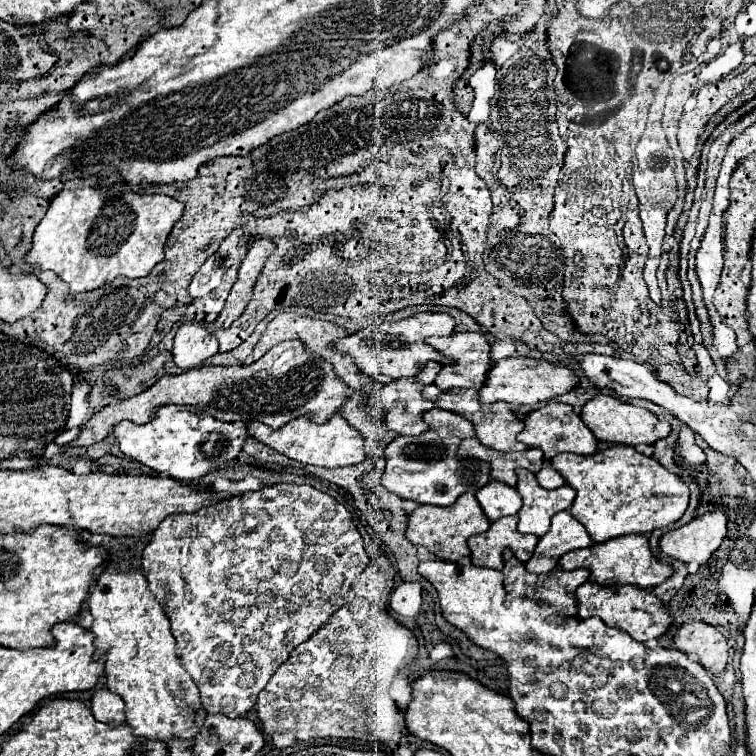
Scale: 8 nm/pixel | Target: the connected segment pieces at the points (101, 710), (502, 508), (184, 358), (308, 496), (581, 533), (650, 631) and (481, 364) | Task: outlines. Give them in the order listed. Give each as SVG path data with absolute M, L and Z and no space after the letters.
M108 688L98 690L92 696L92 714L98 722L118 726L124 722L124 700L120 694L110 692Z
M490 480L486 486L482 486L476 492L476 498L478 498L484 514L492 522L498 518L516 514L522 506L522 500L520 500L520 494L516 492L516 488L512 488L504 482L496 482L496 480Z
M186 322L174 336L174 364L178 368L200 368L218 352L218 340L200 324Z
M272 484L260 490L252 490L252 492L244 492L244 494L220 500L192 514L172 514L166 520L162 520L160 526L152 532L142 554L142 566L144 566L146 580L150 584L150 590L170 620L172 634L176 638L176 656L184 664L186 672L194 678L200 690L200 700L204 710L210 714L224 714L230 718L244 716L256 704L258 692L268 684L270 676L290 656L290 652L300 642L308 640L312 632L316 632L322 624L326 624L330 614L346 602L352 580L362 572L362 568L366 568L366 564L368 564L368 554L364 550L362 536L356 530L356 524L350 512L332 496L312 486L298 486L298 484Z
M566 510L558 512L552 520L550 532L542 536L536 544L532 558L524 564L528 572L534 574L548 574L556 568L560 556L570 550L592 546L594 540L586 532L586 528Z
M586 582L574 592L574 596L576 596L580 618L600 616L604 624L628 632L638 642L646 642L650 638L662 636L668 630L668 626L672 624L672 618L668 616L668 612L660 604L660 600L650 590L642 590L636 586L622 586L620 590L618 588L614 590L614 588L598 586L594 582Z
M454 332L446 338L434 338L430 336L426 342L430 342L432 348L436 348L442 356L450 358L450 364L444 364L438 378L436 378L436 386L440 390L452 390L452 388L474 388L478 390L482 386L482 380L486 380L486 372L490 370L490 348L488 342L484 338L484 334L480 332Z

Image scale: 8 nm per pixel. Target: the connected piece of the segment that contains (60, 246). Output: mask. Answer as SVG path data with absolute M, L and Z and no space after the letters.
M76 178L68 180L62 192L50 202L44 218L40 220L34 236L32 246L24 256L24 262L36 266L40 270L56 272L68 286L72 294L90 292L104 284L110 284L118 276L128 278L142 278L148 276L150 270L164 258L164 242L182 216L184 204L164 196L164 194L134 194L132 190L98 190L98 178Z

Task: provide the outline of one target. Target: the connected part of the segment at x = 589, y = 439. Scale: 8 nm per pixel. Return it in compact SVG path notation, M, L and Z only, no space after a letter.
M550 402L548 410L538 408L530 414L526 414L524 418L524 430L518 434L518 440L522 444L526 444L528 448L540 448L544 452L544 466L542 470L536 474L538 484L546 490L554 490L558 486L564 484L564 478L552 468L550 460L560 454L560 452L576 452L576 454L594 454L598 448L598 440L592 434L592 430L580 420L580 416L574 412L572 406L568 404L558 404L558 402Z

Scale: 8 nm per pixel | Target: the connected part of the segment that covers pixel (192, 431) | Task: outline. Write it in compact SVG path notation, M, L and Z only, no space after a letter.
M162 406L156 410L156 416L142 426L120 422L114 428L114 436L118 438L122 454L142 462L160 476L170 476L180 482L196 482L206 474L226 466L240 454L248 438L244 426L236 426L234 422L220 422L214 420L214 416L182 406Z

